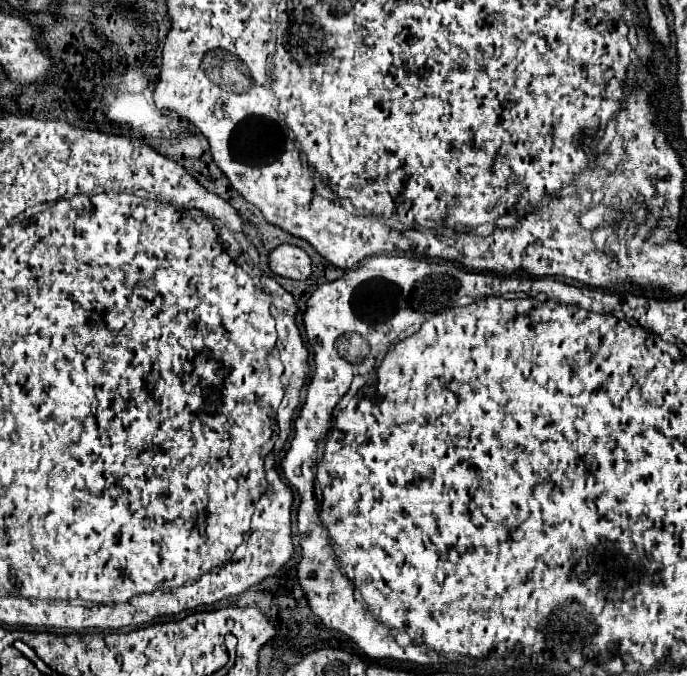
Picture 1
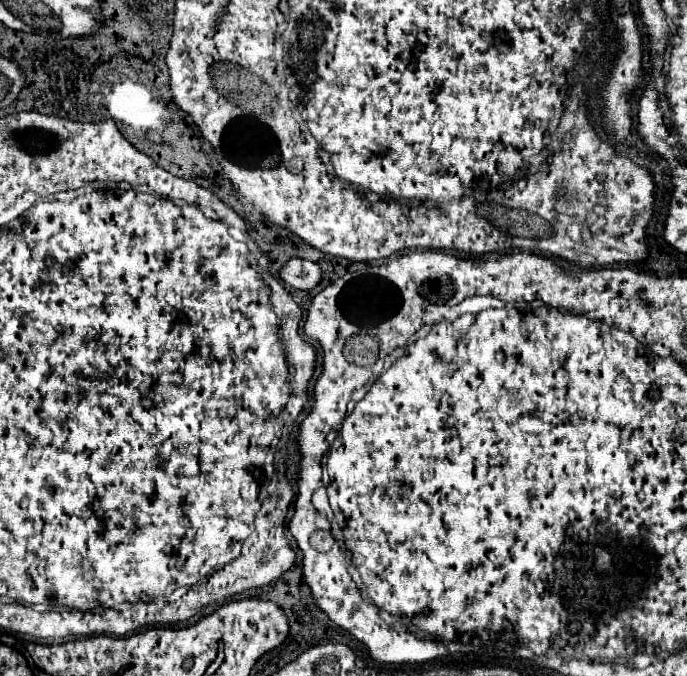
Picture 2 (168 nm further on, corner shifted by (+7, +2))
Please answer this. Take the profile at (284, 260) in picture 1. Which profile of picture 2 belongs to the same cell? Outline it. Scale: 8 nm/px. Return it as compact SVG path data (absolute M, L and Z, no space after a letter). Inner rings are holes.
M290 259L286 267L280 271L280 277L284 283L288 283L294 289L312 291L322 281L324 275L322 275L322 269L312 261Z

